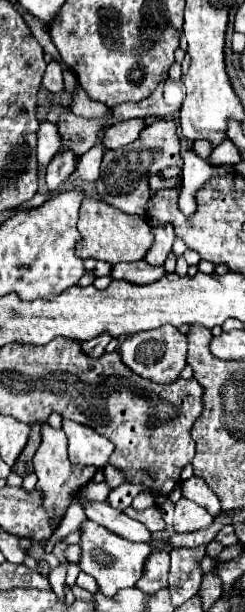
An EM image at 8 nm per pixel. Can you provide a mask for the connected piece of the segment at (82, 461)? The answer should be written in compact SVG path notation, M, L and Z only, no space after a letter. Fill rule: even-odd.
M68 419L62 423L62 429L68 437L68 457L72 465L94 465L100 471L108 465L114 445L106 437L98 435L92 427Z

